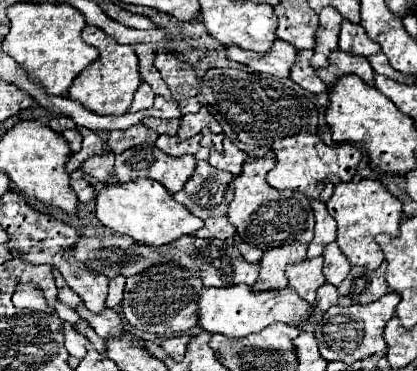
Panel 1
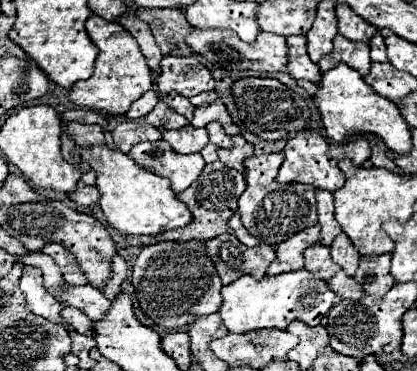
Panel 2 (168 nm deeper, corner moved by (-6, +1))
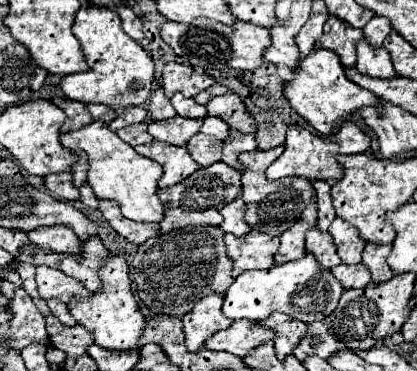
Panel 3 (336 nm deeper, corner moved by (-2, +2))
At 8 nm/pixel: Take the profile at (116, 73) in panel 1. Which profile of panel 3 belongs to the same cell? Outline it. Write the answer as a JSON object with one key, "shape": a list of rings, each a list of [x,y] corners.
{"shape":[[[83,5],[77,11],[73,35],[81,41],[89,71],[65,75],[61,79],[61,89],[69,99],[81,103],[105,103],[115,111],[145,103],[151,95],[155,63],[151,55],[121,29],[121,19],[113,11],[97,5]]]}

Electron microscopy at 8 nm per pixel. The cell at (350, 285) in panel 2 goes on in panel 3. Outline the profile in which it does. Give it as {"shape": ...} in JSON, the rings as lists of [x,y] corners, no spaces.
{"shape":[[[363,263],[357,265],[337,265],[331,269],[331,273],[341,281],[345,289],[361,289],[371,281],[371,273],[367,273],[367,267]]]}

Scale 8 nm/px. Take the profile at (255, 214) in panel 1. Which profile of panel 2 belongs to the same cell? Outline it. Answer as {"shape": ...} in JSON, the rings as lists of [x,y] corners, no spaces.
{"shape":[[[263,154],[245,160],[245,182],[247,190],[239,196],[239,216],[243,226],[259,242],[277,246],[279,242],[291,238],[299,230],[317,224],[317,202],[315,188],[309,184],[279,184],[275,182],[277,170],[283,162],[283,154]]]}

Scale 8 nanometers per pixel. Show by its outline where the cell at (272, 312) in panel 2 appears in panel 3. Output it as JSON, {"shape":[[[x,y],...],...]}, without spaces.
{"shape":[[[307,253],[299,261],[273,265],[265,271],[247,271],[235,279],[235,283],[225,293],[223,313],[229,319],[251,319],[261,321],[267,319],[273,311],[287,313],[303,323],[321,321],[331,315],[343,295],[343,285],[331,275],[329,269],[323,269],[317,259]]]}

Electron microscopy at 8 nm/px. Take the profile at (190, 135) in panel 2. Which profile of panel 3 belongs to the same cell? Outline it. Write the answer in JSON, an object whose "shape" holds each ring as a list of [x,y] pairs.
{"shape":[[[171,117],[163,121],[149,123],[149,133],[157,141],[167,141],[171,145],[185,145],[195,133],[199,133],[203,121],[199,119],[185,119],[185,117]]]}

